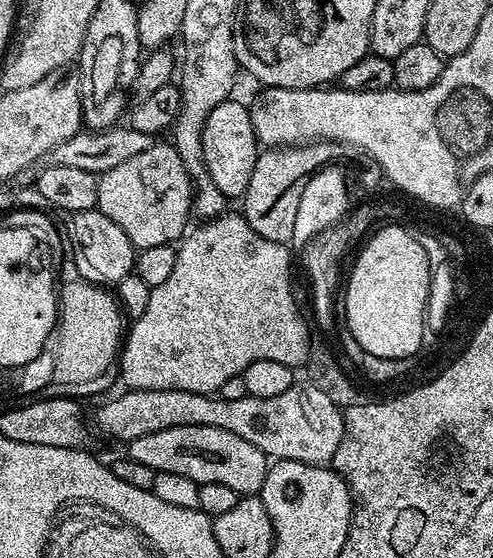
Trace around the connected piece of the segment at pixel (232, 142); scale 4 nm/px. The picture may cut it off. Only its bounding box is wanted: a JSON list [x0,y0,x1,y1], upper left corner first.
[202,97,259,200]

